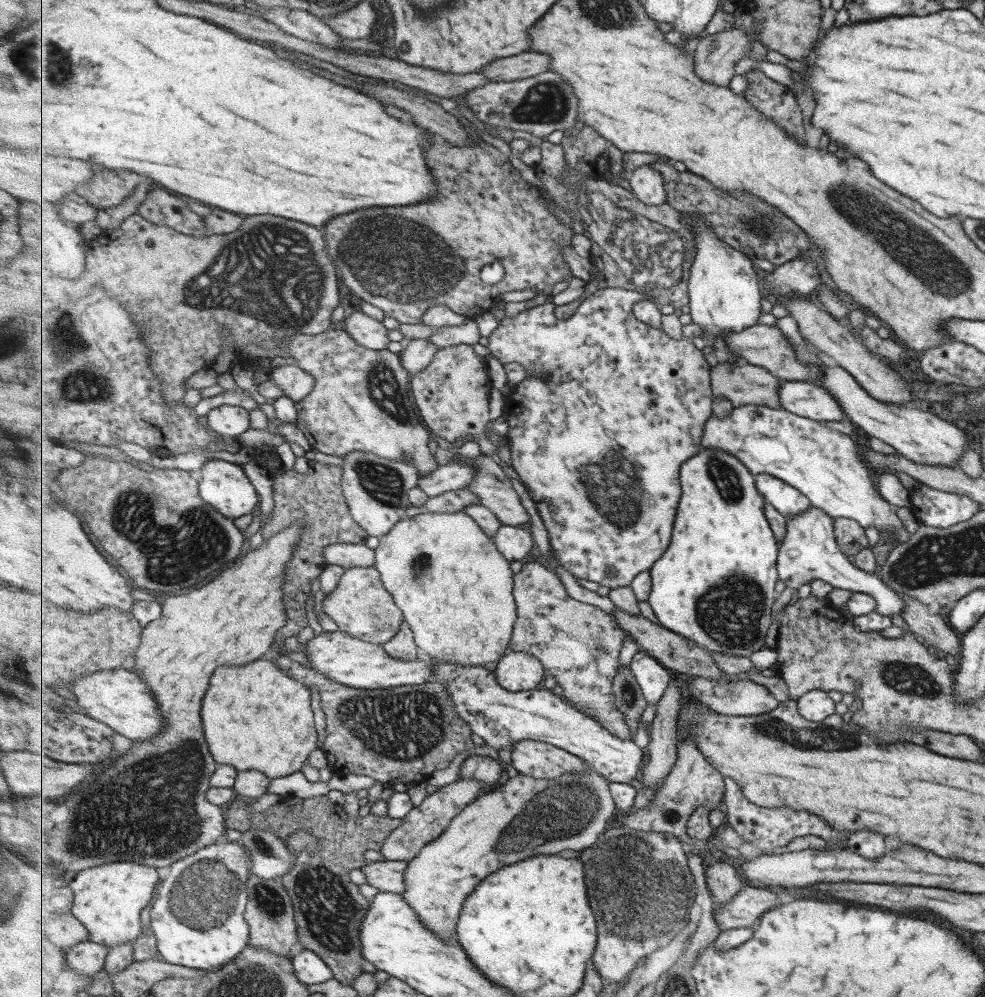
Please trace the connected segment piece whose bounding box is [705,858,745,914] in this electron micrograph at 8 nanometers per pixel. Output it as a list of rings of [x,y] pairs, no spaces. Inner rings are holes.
[[[727,858],[705,865],[705,879],[713,900],[713,914],[717,906],[733,900],[745,887],[745,881],[739,878],[737,870]]]

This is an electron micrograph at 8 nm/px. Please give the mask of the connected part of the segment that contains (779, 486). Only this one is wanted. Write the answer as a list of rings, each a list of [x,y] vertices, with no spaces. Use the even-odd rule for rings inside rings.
[[[757,475],[759,493],[763,494],[766,502],[771,502],[775,508],[789,518],[795,518],[810,508],[810,501],[797,488],[790,486],[771,475]]]

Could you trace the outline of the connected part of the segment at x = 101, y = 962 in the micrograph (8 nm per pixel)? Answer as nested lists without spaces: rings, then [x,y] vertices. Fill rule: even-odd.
[[[91,940],[67,949],[68,967],[79,975],[92,977],[104,970],[109,955],[109,948]]]

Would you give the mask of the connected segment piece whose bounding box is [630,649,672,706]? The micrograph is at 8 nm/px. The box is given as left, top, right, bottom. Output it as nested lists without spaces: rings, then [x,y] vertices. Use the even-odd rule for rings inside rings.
[[[642,649],[634,654],[630,668],[649,704],[657,706],[672,680],[669,669]]]

